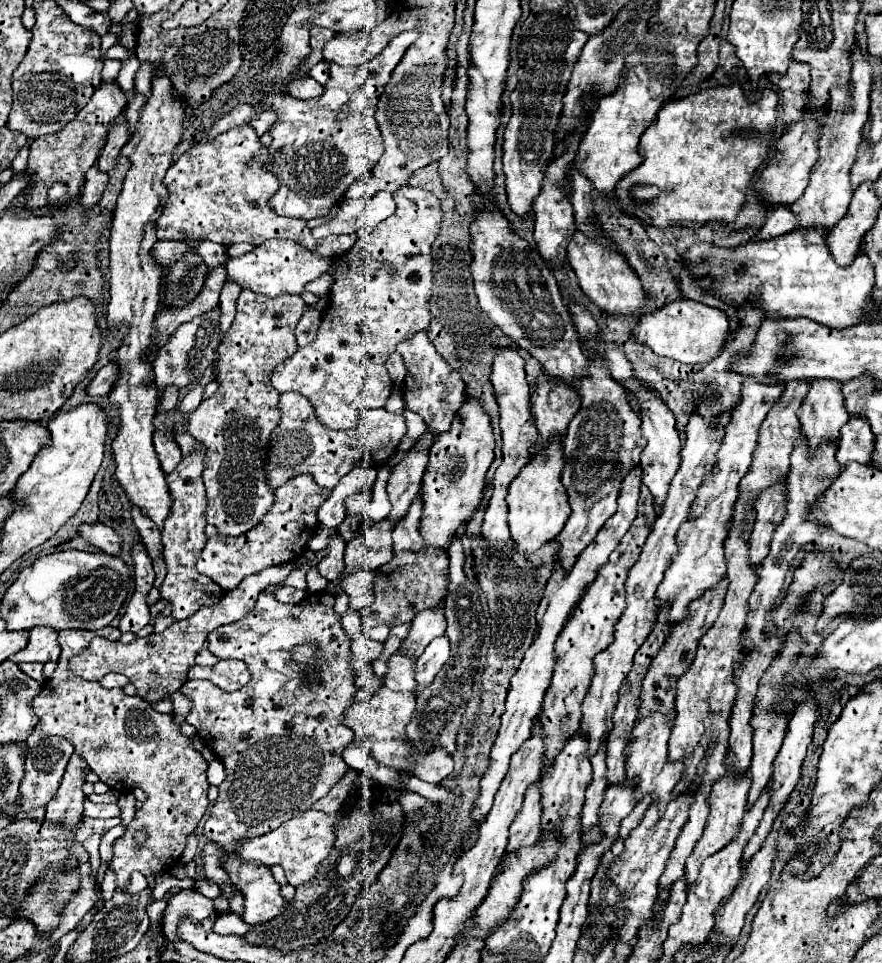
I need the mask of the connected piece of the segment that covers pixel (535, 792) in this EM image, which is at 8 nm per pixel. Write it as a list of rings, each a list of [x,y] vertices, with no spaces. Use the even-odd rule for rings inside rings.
[[[531,783],[525,791],[523,807],[509,827],[511,835],[509,835],[507,851],[517,851],[519,847],[533,845],[541,835],[541,817],[543,817],[541,791],[537,783]]]

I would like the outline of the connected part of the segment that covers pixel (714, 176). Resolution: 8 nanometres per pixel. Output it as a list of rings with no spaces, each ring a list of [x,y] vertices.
[[[741,83],[719,85],[713,89],[699,91],[695,95],[687,95],[685,99],[673,99],[665,103],[651,127],[645,129],[639,143],[639,153],[643,155],[643,163],[639,169],[623,177],[617,187],[617,199],[627,211],[629,205],[629,187],[635,183],[653,183],[661,189],[661,195],[647,205],[635,207],[633,215],[637,215],[643,223],[655,227],[701,227],[705,223],[721,221],[731,223],[739,215],[745,199],[747,199],[747,185],[751,183],[755,171],[765,163],[769,153],[769,143],[775,129],[775,115],[777,115],[777,93],[773,89],[763,89],[757,103],[751,103],[745,97]]]

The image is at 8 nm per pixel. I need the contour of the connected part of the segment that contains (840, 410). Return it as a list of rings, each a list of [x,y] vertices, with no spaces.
[[[813,379],[807,399],[799,409],[799,421],[809,439],[809,459],[815,457],[823,443],[837,443],[841,439],[841,427],[849,421],[841,383]]]

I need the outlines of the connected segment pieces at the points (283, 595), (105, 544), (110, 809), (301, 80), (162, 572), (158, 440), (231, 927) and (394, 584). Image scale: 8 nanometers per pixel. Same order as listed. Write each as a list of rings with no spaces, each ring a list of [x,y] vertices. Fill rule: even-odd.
[[[283,587],[275,592],[278,601],[282,603],[299,603],[301,599],[305,599],[307,592],[293,587]]]
[[[99,521],[97,523],[83,523],[79,527],[79,537],[83,537],[89,545],[97,547],[99,551],[111,553],[111,555],[117,555],[119,543],[121,543],[117,533],[111,527],[105,527]]]
[[[87,797],[83,799],[85,815],[87,817],[119,817],[119,807],[117,805],[105,805],[105,803],[93,803]]]
[[[293,77],[293,81],[287,85],[285,93],[297,99],[317,99],[323,95],[323,85],[317,83],[313,77]]]
[[[163,556],[158,557],[154,562],[153,562],[153,569],[156,574],[155,581],[153,583],[153,586],[159,589],[161,586],[161,583],[163,582],[163,579],[165,578],[166,575],[166,565]]]
[[[155,433],[153,435],[153,445],[155,445],[155,453],[159,457],[161,469],[165,473],[171,473],[179,465],[179,461],[183,459],[175,439],[171,435],[167,435],[167,433]]]
[[[235,913],[219,915],[215,921],[215,929],[219,933],[235,933],[235,935],[247,935],[251,931],[251,927],[245,921],[241,921]]]
[[[417,493],[413,499],[407,515],[395,525],[393,531],[393,559],[379,569],[375,569],[375,601],[371,607],[361,611],[363,627],[375,627],[379,623],[399,625],[413,621],[413,617],[427,609],[437,605],[447,595],[447,551],[429,547],[421,535],[421,515],[423,515],[423,493]]]

